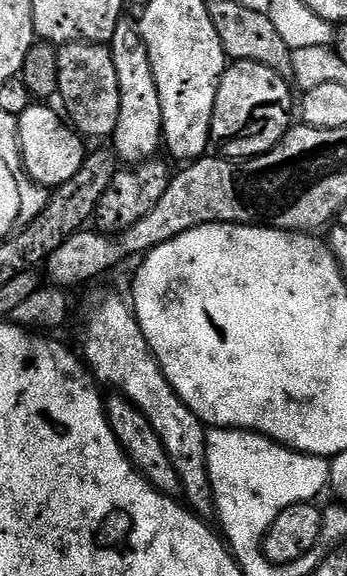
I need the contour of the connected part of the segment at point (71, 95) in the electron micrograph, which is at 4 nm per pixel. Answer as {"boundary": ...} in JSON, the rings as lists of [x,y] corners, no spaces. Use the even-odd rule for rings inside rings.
{"boundary":[[[71,41],[68,45],[58,46],[58,51],[58,100],[63,100],[62,108],[65,113],[65,108],[67,108],[66,116],[69,118],[70,124],[80,134],[86,135],[88,138],[90,138],[89,136],[95,137],[99,133],[99,121],[114,122],[115,116],[119,114],[119,80],[117,79],[117,67],[113,67],[110,48],[106,44],[93,41]]]}

